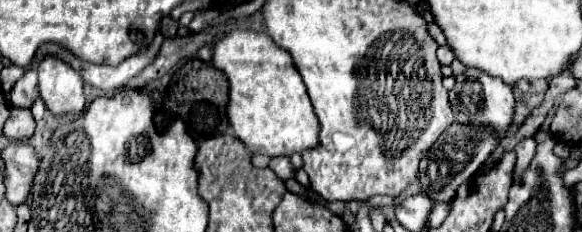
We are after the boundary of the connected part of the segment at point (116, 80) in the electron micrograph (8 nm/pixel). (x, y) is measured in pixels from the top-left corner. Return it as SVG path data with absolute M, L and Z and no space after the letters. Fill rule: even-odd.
M157 34L155 36L155 42L149 46L149 52L141 52L133 58L127 58L125 62L117 64L117 66L107 66L107 64L87 64L83 70L81 70L81 78L89 84L89 86L95 86L103 92L113 92L121 86L125 86L133 76L137 76L145 66L149 66L159 50L161 50L161 44L163 44L163 36Z

